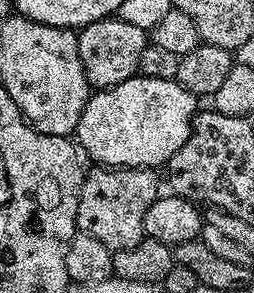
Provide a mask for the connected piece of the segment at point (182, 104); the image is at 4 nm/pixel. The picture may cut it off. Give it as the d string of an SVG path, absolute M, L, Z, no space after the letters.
M135 75L111 89L91 92L80 115L76 141L81 152L85 156L87 153L94 163L102 167L115 169L162 167L172 159L172 155L176 155L176 151L180 151L180 147L184 147L184 143L188 143L188 135L192 131L195 116L200 109L198 103L200 103L199 98L179 85L176 80Z

